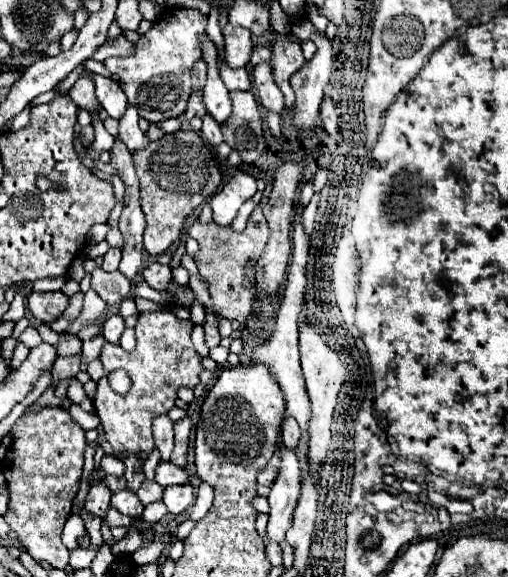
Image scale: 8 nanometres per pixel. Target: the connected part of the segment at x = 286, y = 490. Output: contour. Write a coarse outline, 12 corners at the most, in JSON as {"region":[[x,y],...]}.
{"region":[[285,449],[269,495],[267,537],[285,539],[301,495],[297,457]]}

